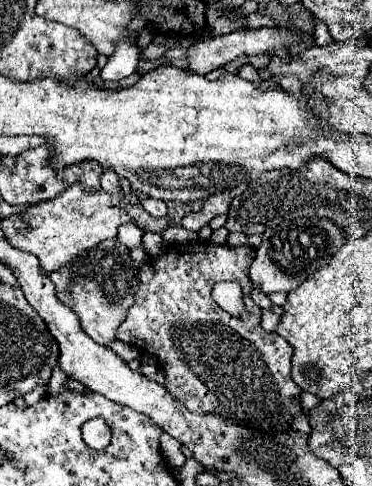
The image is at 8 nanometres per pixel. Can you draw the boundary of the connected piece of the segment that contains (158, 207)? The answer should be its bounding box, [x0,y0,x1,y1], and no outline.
[141,197,167,217]

